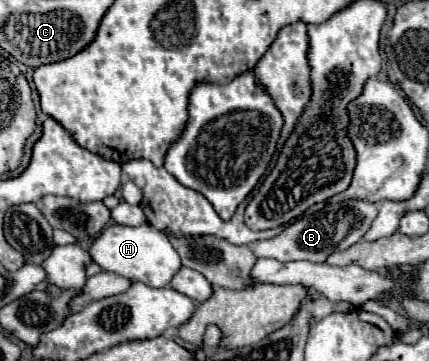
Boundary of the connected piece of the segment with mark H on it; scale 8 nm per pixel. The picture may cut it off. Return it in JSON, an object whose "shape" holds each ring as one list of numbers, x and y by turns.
{"shape":[[150,223,140,227,124,227,124,225,108,225,90,245,88,249,94,263,98,263,104,271,118,273,130,281,142,281,150,287,166,287,174,273,180,269,180,257,170,245,166,233,154,229]]}

